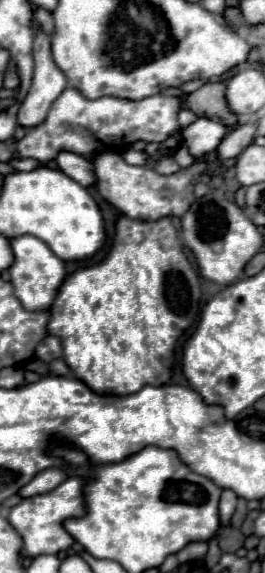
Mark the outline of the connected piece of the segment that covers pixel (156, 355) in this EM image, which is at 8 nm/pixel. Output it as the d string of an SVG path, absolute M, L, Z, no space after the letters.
M122 214L116 224L114 224L114 240L110 250L106 252L106 256L92 264L92 266L84 266L74 270L72 274L66 276L66 280L62 282L62 286L58 288L56 300L52 304L52 318L48 322L48 334L58 336L62 340L62 348L64 348L64 360L66 364L72 368L72 372L76 374L78 380L82 380L84 384L88 384L94 392L100 394L134 394L138 392L142 386L150 384L150 386L162 386L170 380L170 370L172 370L172 356L174 356L174 346L178 342L178 338L198 320L198 312L200 312L200 282L198 282L198 274L192 268L192 264L188 262L180 238L178 238L178 230L172 222L170 216L164 216L160 220L134 220L126 214Z

